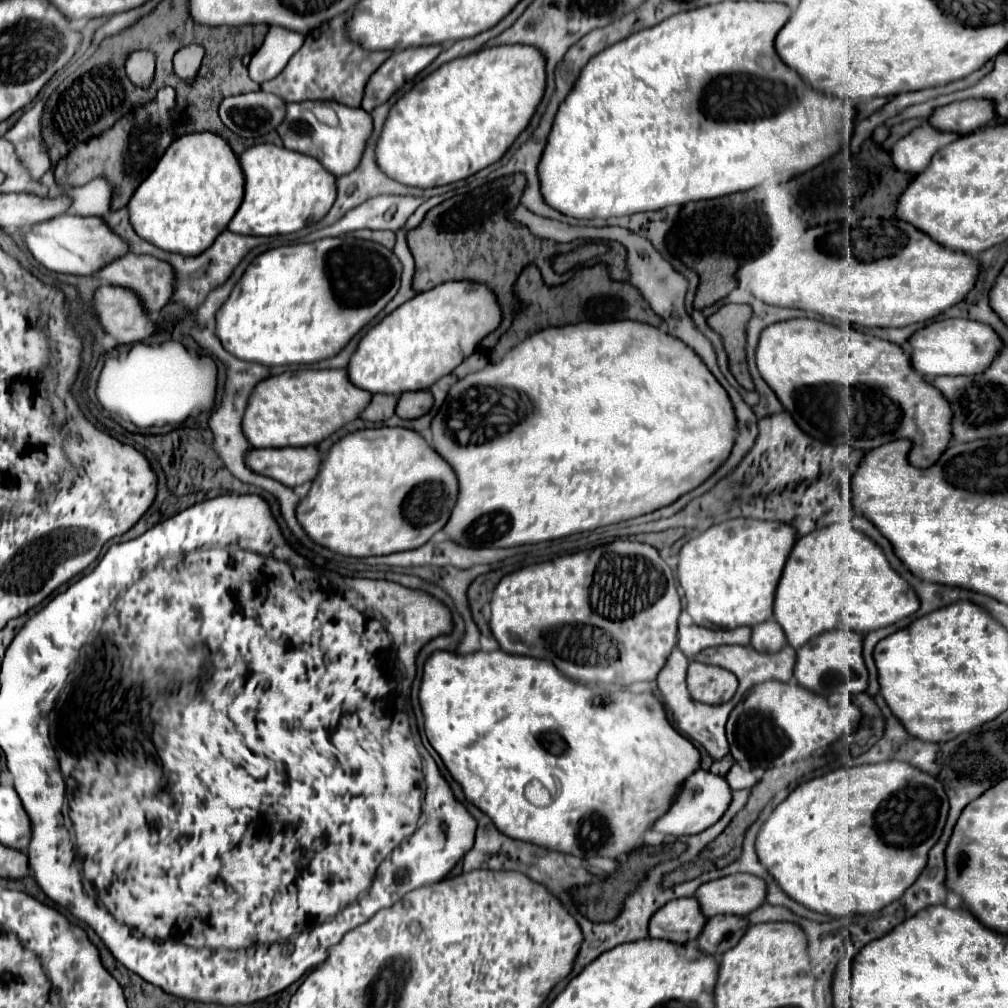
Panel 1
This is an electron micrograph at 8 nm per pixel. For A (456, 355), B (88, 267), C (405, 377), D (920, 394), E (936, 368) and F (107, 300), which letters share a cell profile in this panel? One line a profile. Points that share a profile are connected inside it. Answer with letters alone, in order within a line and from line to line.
A C
B
D
E
F

